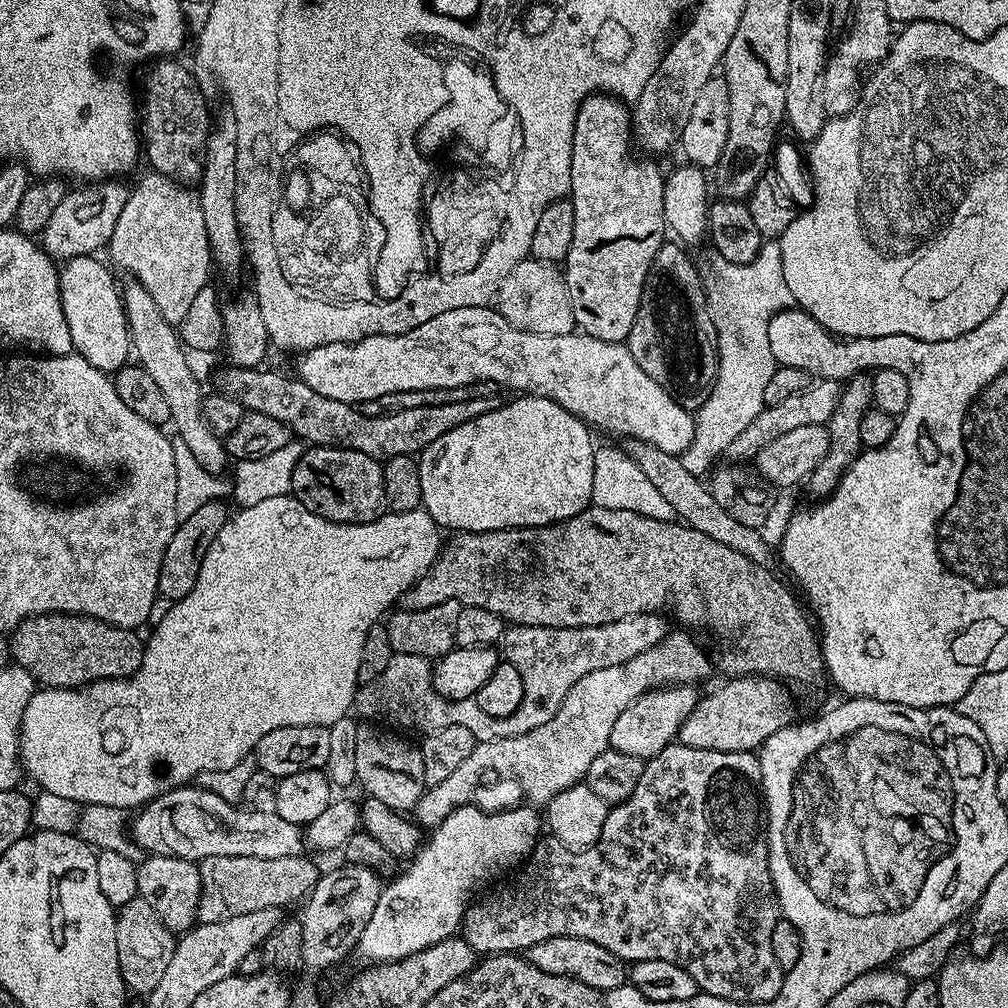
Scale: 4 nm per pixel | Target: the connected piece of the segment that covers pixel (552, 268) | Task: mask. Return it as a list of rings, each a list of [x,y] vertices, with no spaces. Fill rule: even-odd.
[[[529,258],[518,262],[518,266],[514,266],[500,284],[494,304],[508,321],[527,332],[566,334],[576,328],[564,273],[557,265],[547,264],[544,260]]]

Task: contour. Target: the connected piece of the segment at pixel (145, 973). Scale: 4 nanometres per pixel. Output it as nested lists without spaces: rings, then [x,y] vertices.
[[[139,898],[126,902],[116,913],[116,941],[118,962],[125,989],[147,994],[158,986],[170,958],[174,958],[177,937],[158,918],[154,906]]]

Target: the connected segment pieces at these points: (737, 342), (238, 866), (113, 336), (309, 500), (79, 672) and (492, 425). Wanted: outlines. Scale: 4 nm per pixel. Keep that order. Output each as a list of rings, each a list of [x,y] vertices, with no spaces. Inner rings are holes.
[[[773,247],[766,259],[772,263],[769,272],[750,270],[745,265],[716,258],[712,273],[706,276],[708,312],[716,328],[716,381],[710,390],[710,398],[706,398],[701,408],[695,409],[692,445],[680,456],[682,466],[701,478],[707,477],[716,458],[727,453],[730,442],[734,442],[734,438],[738,438],[738,434],[742,434],[742,430],[746,430],[766,407],[766,386],[778,367],[770,350],[767,327],[772,316],[787,309],[793,299],[782,274],[782,250]]]
[[[307,855],[287,856],[286,858],[246,858],[245,856],[209,856],[207,860],[200,864],[200,877],[202,878],[202,899],[198,910],[196,911],[196,919],[199,923],[209,924],[210,922],[222,922],[226,918],[238,918],[238,914],[254,914],[254,910],[266,910],[267,908],[283,909],[284,904],[292,904],[295,900],[303,901],[311,892],[313,886],[320,880],[321,869],[316,869],[316,864],[312,860],[307,860]]]
[[[91,255],[65,261],[59,269],[59,296],[75,353],[86,358],[96,369],[110,374],[123,368],[129,361],[132,352],[131,336],[128,333],[128,320],[125,318],[123,297],[118,284],[116,288],[116,282],[108,270],[109,265],[102,264],[98,259],[100,258]]]
[[[309,447],[294,466],[291,495],[306,510],[339,524],[365,524],[384,515],[384,469],[381,461],[349,448]]]
[[[47,612],[23,620],[10,636],[10,656],[19,667],[26,669],[32,677],[46,688],[83,688],[95,680],[123,680],[132,676],[142,662],[142,640],[131,628],[119,628],[96,620],[92,616],[69,616],[63,612]]]
[[[527,394],[517,395],[516,400],[501,403],[500,408],[493,412],[482,414],[470,422],[462,422],[462,426],[454,426],[454,430],[446,430],[442,438],[434,438],[430,446],[419,453],[418,463],[420,465],[420,481],[422,482],[421,505],[425,512],[434,518],[434,522],[441,529],[453,528],[453,533],[461,532],[497,532],[503,528],[544,528],[548,524],[559,524],[561,520],[574,518],[578,513],[592,504],[592,487],[594,486],[594,454],[597,445],[592,444],[593,433],[589,425],[585,424],[579,416],[567,410],[558,402],[554,402],[545,396],[529,396]]]

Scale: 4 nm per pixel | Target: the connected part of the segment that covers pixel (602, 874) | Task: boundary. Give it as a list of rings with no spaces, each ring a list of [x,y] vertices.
[[[679,742],[667,744],[658,755],[646,761],[642,778],[630,798],[618,805],[609,807],[608,817],[602,826],[602,834],[596,844],[589,848],[573,851],[567,848],[555,836],[548,834],[536,841],[536,847],[528,853],[523,864],[519,865],[505,886],[490,890],[480,898],[475,897],[466,907],[460,922],[460,937],[466,941],[477,954],[512,954],[527,951],[531,944],[542,942],[555,936],[573,936],[598,942],[606,946],[610,954],[618,954],[625,962],[638,960],[665,960],[674,962],[694,978],[701,993],[727,1000],[742,1000],[745,1005],[758,1006],[767,1000],[773,1000],[782,990],[785,969],[778,966],[774,958],[772,935],[778,919],[776,891],[770,878],[770,858],[768,857],[768,833],[762,819],[762,774],[760,762],[755,751],[719,752],[718,750],[698,750]]]

